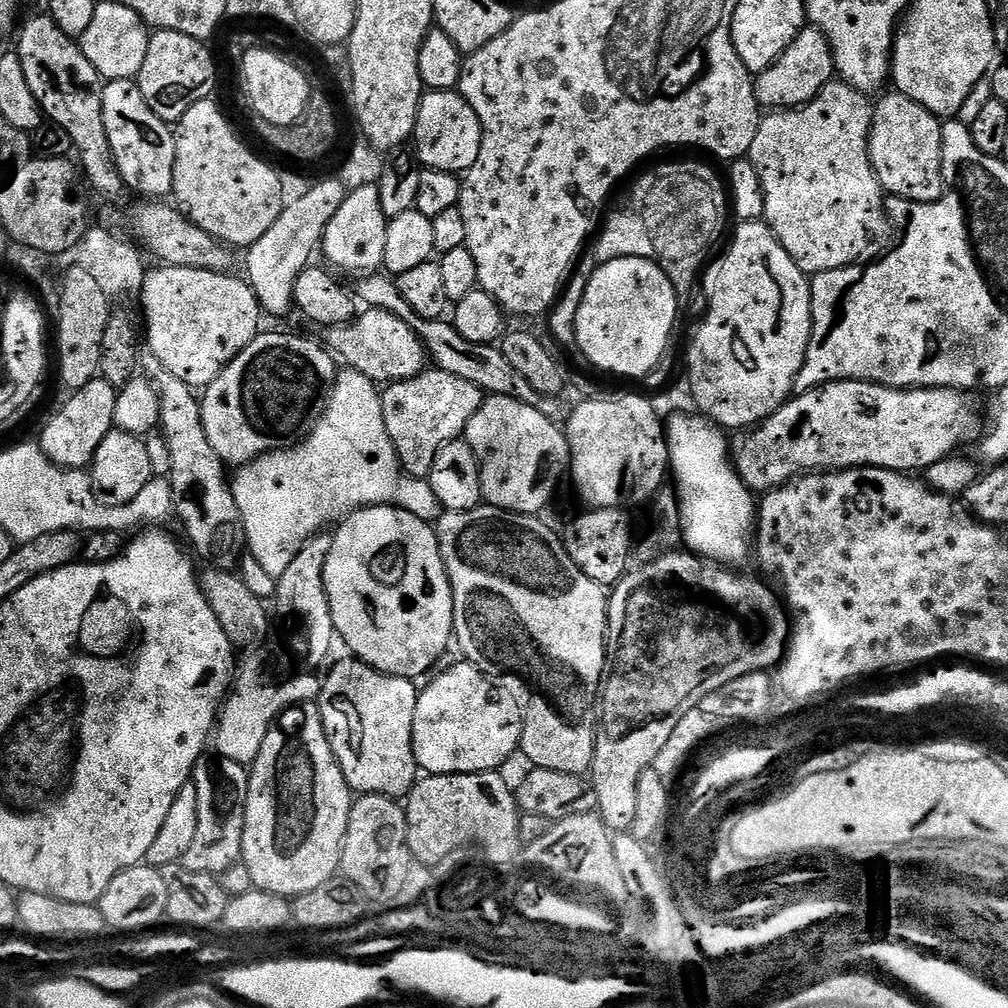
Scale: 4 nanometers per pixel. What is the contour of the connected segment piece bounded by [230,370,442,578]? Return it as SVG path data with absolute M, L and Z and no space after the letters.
M353 370L341 371L318 426L301 444L262 454L256 460L243 465L237 471L240 472L237 476L231 477L232 493L238 502L238 510L244 523L247 551L258 558L260 565L271 576L278 578L286 574L286 566L294 562L294 554L302 550L302 546L311 536L327 529L324 528L327 524L335 525L343 521L345 516L351 516L359 508L374 508L378 504L384 504L388 508L406 510L414 514L414 518L429 522L439 520L442 509L427 479L409 476L400 467L394 442L390 442L390 434L386 434L381 395L378 384L366 374Z

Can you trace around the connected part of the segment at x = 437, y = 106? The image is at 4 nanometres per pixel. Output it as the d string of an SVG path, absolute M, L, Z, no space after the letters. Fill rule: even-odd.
M425 91L420 99L414 137L414 152L424 168L457 174L467 172L470 166L474 166L474 162L478 162L478 150L482 150L483 137L478 114L474 114L470 102L466 102L459 91Z

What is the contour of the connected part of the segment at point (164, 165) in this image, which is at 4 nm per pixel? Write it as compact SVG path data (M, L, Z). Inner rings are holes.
M110 80L102 90L102 122L106 126L106 138L110 138L110 150L114 162L118 166L125 189L137 192L140 198L168 198L172 196L174 186L174 162L176 161L176 133L169 121L158 118L150 106L146 106L146 98L142 98L142 90L136 80Z

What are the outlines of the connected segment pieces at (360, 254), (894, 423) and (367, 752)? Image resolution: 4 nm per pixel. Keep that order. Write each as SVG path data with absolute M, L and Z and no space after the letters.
M376 184L364 185L349 191L342 206L338 206L338 214L330 218L324 231L322 253L324 252L325 258L329 260L327 263L337 273L353 272L356 278L379 273L384 267L389 219L382 210L382 198Z
M846 380L834 381L824 384L820 388L814 388L808 393L793 395L770 418L755 425L751 430L745 431L740 441L734 444L734 463L736 473L742 478L742 482L753 493L763 494L773 492L775 488L781 488L798 476L809 472L835 472L842 468L885 468L905 474L916 474L925 468L934 466L934 462L942 462L946 457L953 455L963 444L968 444L977 439L982 432L982 416L976 413L976 404L971 400L967 391L959 388L888 388L885 385L870 384L866 381Z
M347 659L334 665L320 686L319 699L332 700L322 708L330 750L334 750L334 758L353 793L407 797L418 779L412 749L418 688L407 676L391 676L361 660Z

